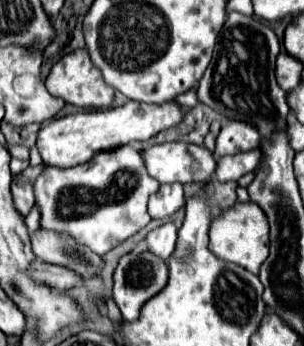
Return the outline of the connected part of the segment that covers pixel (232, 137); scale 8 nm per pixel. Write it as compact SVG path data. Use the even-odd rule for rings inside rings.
M229 121L223 125L219 137L217 137L217 153L219 155L235 155L249 149L255 149L259 145L257 129L251 125L241 125L241 121Z

